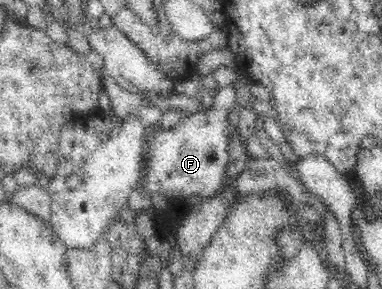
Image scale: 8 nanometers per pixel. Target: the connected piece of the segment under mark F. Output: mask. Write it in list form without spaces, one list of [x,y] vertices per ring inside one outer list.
[[[232,85],[217,87],[210,110],[188,115],[172,128],[154,133],[148,137],[145,154],[142,157],[145,167],[140,182],[143,195],[160,193],[168,199],[172,196],[199,195],[203,200],[212,198],[222,185],[228,163],[228,143],[230,142],[229,114],[236,110],[236,89]]]

